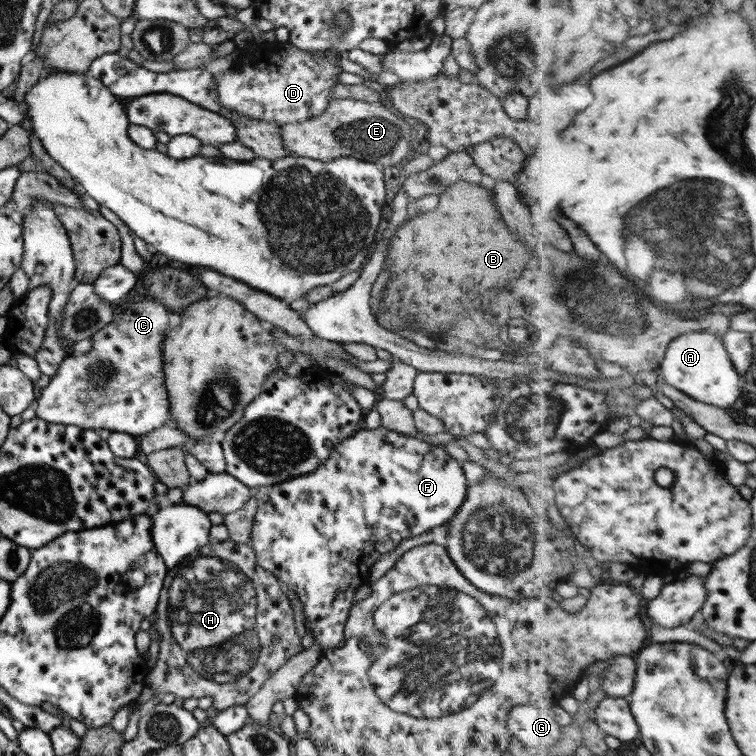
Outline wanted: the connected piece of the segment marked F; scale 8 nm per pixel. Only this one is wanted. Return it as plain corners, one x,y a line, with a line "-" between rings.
382,426
375,429
360,427
352,436
348,436
344,442
340,442
334,452
328,456
318,468
304,475
298,475
290,480
271,485
269,488
269,499
257,509
254,524
251,532
251,547
257,556
257,563
268,572
277,576
284,584
298,595
302,602
305,620
305,628
313,632
316,644
321,648
334,648
340,645
345,639
345,624
354,604
354,594
367,578
371,568
381,556
394,550
400,542
413,536
420,536
431,531
434,527
447,525
450,519
458,513
467,495
467,478
463,468
454,458
451,458
442,447
427,444
418,438
405,435

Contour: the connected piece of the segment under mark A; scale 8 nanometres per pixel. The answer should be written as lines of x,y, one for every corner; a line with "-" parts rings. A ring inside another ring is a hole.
692,331
679,336
670,345
660,370
660,377
664,382
686,392
686,395
696,400
718,408
731,410
734,404
745,398
745,391
740,386
743,375
733,361
725,343
725,335
717,335
710,331

